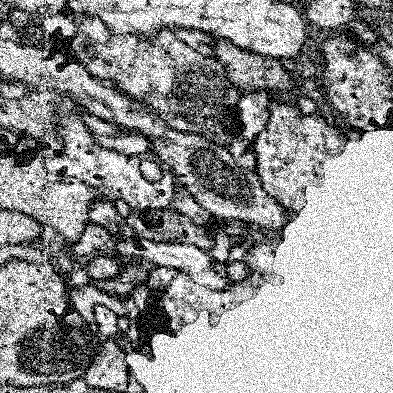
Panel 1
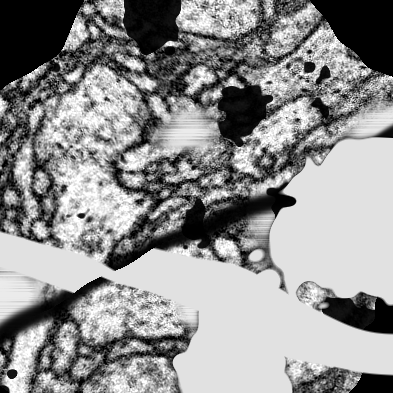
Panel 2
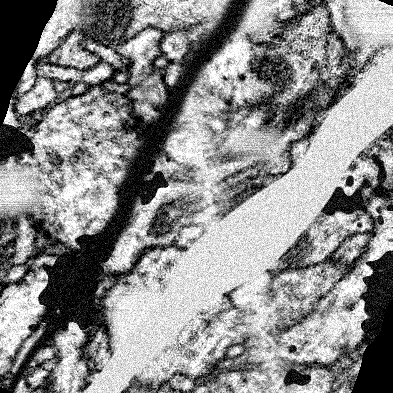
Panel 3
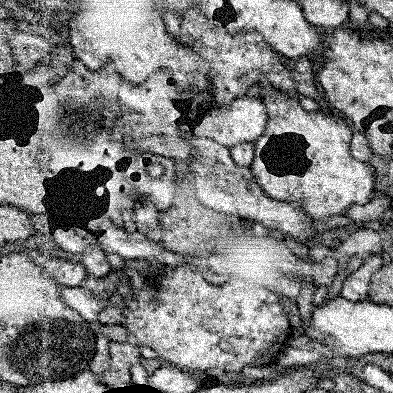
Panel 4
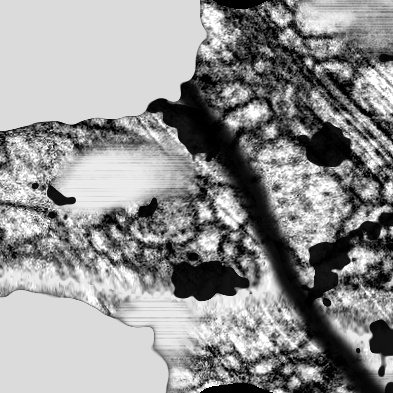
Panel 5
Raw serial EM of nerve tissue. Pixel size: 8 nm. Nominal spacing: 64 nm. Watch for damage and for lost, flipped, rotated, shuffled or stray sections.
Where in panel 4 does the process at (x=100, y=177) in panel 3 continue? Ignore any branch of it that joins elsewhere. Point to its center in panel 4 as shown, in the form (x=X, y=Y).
(x=180, y=315)

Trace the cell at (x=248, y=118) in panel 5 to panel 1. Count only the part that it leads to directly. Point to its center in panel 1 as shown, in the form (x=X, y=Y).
(x=254, y=109)

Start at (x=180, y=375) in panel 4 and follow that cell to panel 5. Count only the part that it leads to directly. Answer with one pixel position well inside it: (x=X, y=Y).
(x=179, y=377)

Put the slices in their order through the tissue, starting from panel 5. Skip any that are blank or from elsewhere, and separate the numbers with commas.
5, 2, 1, 3, 4

